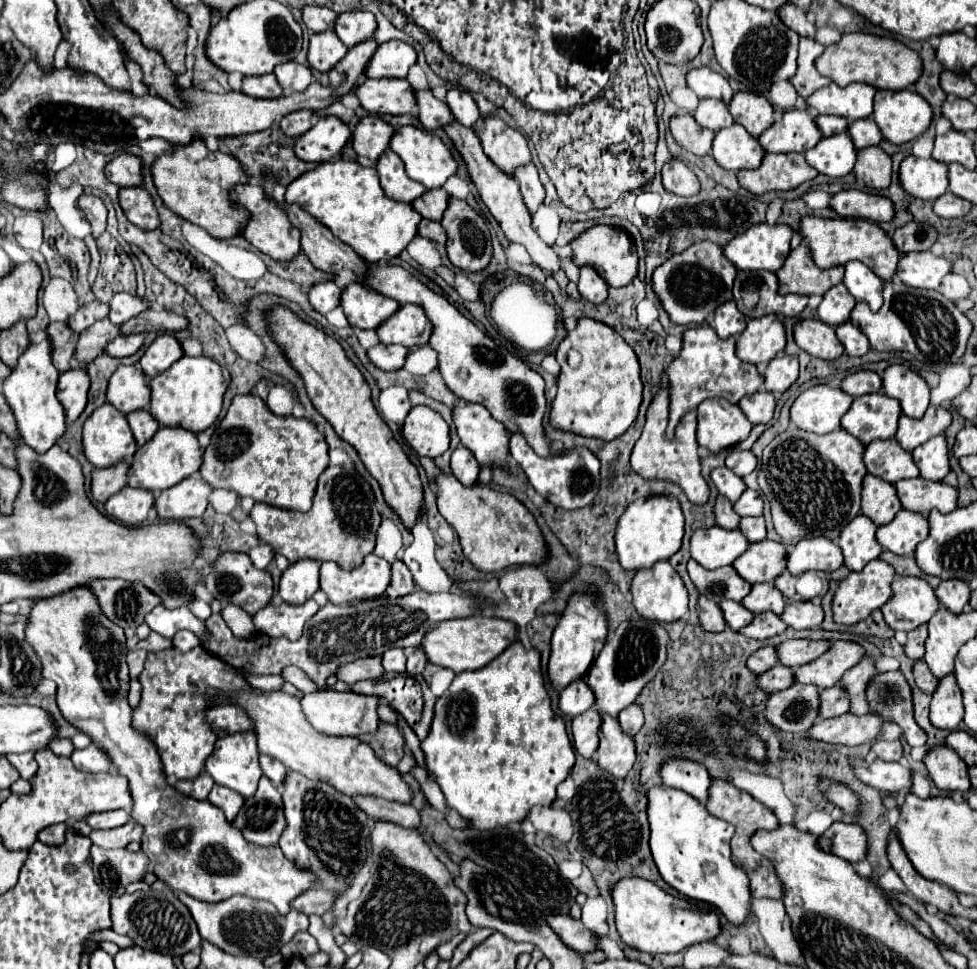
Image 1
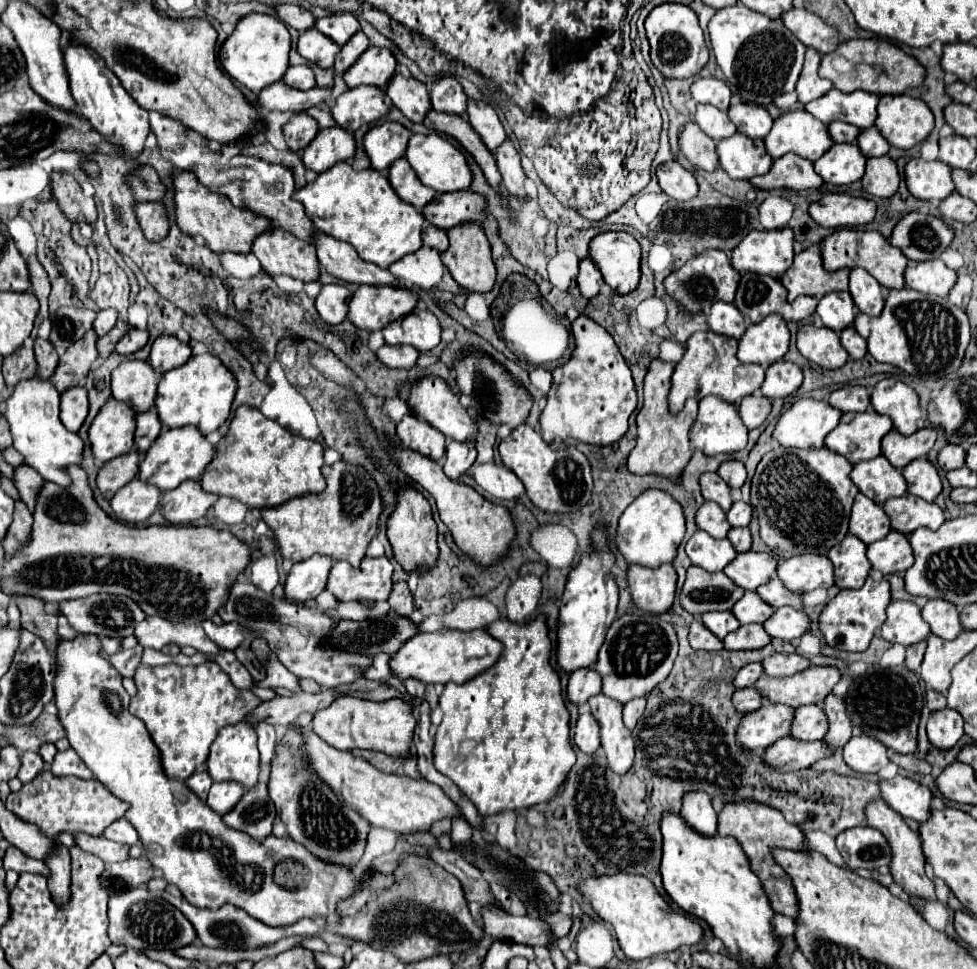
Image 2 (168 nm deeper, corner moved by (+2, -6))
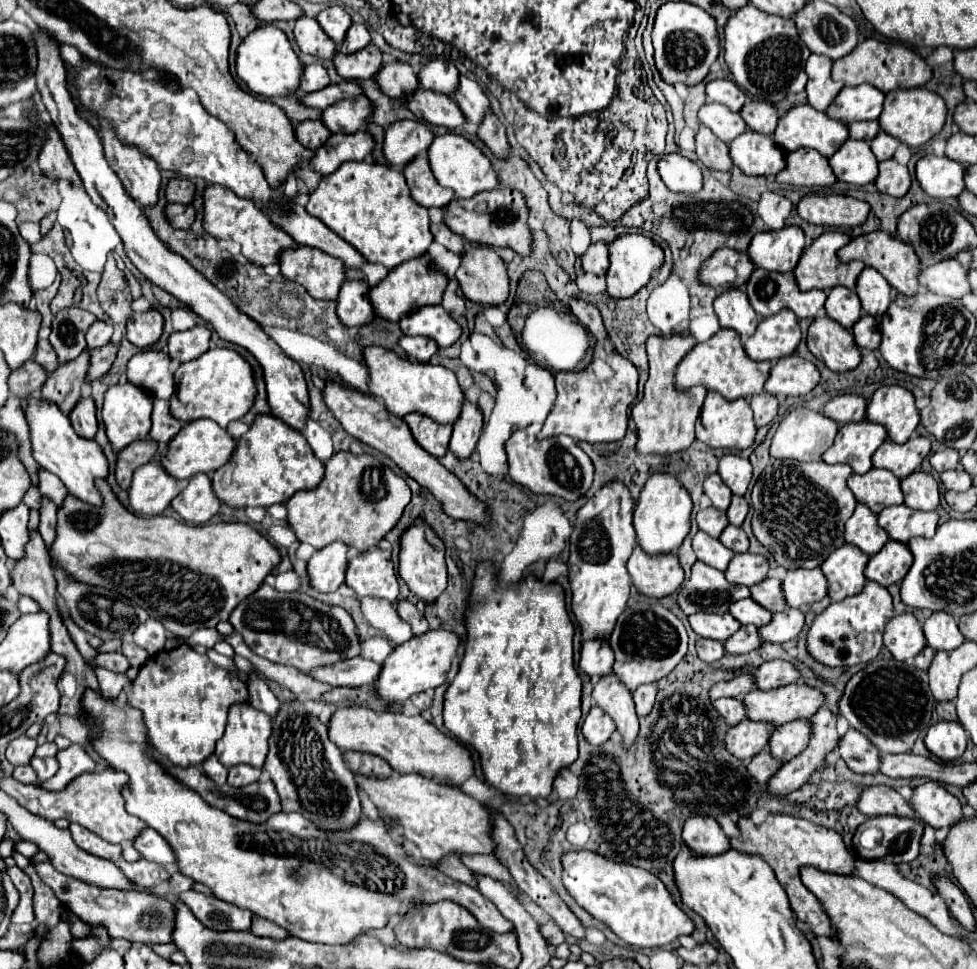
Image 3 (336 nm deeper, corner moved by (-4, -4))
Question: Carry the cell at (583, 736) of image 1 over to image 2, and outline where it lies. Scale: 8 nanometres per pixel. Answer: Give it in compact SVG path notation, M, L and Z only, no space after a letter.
M581 714L575 728L575 744L585 752L593 754L601 746L599 722L591 714Z

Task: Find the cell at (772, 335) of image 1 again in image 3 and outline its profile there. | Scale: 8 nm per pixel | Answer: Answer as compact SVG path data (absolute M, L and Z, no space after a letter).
M781 310L771 318L765 318L755 334L745 342L745 352L753 360L777 362L783 356L791 356L801 340L797 316L789 310Z

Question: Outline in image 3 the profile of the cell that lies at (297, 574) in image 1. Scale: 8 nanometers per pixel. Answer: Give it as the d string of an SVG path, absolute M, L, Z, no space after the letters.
M329 544L329 548L321 548L321 552L315 552L307 562L307 576L311 588L317 592L335 592L343 580L345 580L345 568L347 568L347 550L345 544Z

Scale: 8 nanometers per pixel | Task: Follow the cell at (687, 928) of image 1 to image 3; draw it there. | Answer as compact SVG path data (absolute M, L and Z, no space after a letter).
M589 850L567 852L563 856L563 884L579 906L605 922L629 946L661 948L695 930L693 920L673 902L663 882L643 868L617 864Z

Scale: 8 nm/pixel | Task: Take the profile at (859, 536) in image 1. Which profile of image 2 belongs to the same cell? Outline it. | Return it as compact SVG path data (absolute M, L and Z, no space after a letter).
M847 534L841 544L829 550L827 558L835 568L835 586L839 590L861 588L865 584L865 578L871 570L869 560L865 556L865 548L867 546L859 538Z

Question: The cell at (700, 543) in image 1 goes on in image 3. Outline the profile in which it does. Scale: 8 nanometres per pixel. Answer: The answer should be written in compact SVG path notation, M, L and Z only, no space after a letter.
M701 530L693 538L693 550L701 562L717 570L725 570L729 566L729 560L733 558L733 552L729 548L725 548L717 538L711 538Z

